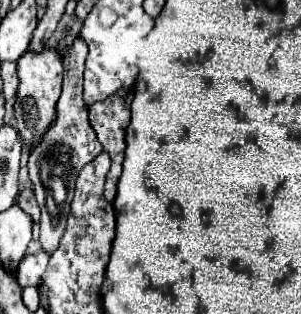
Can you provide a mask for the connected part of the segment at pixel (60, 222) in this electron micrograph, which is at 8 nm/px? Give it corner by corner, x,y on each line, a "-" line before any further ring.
75,39
71,53
63,57
65,63
65,79
63,79
63,93
57,103
57,119
47,129
47,135
29,155
29,177
33,181
33,191
37,197
37,205
41,209
41,249
49,255
57,249
59,239
65,231
65,223
69,217
69,205
75,191
75,175
93,161
101,151
101,143
95,137
95,131
89,125
87,105
83,103
83,69
85,69
85,55
87,45
81,39

